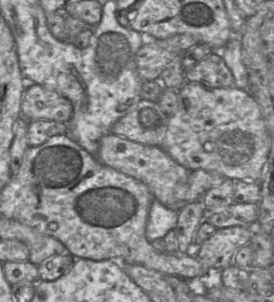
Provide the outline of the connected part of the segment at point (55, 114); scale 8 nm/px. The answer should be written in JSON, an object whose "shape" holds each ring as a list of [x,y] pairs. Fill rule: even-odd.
{"shape":[[[29,85],[21,101],[21,115],[26,120],[50,120],[67,123],[72,115],[71,102],[40,85]]]}

